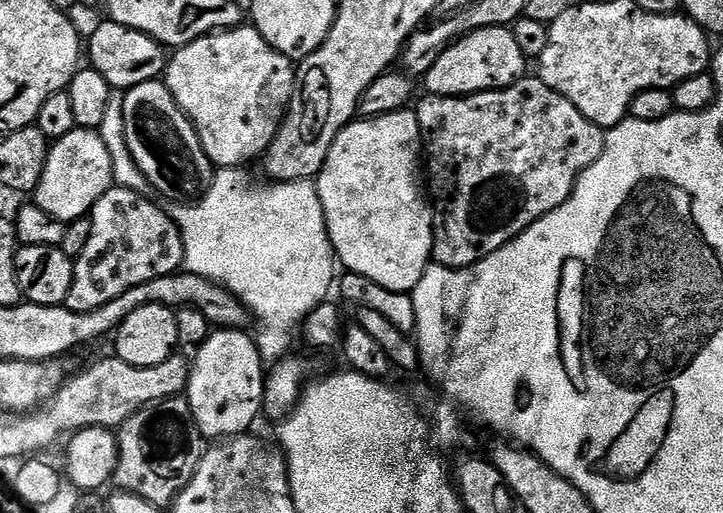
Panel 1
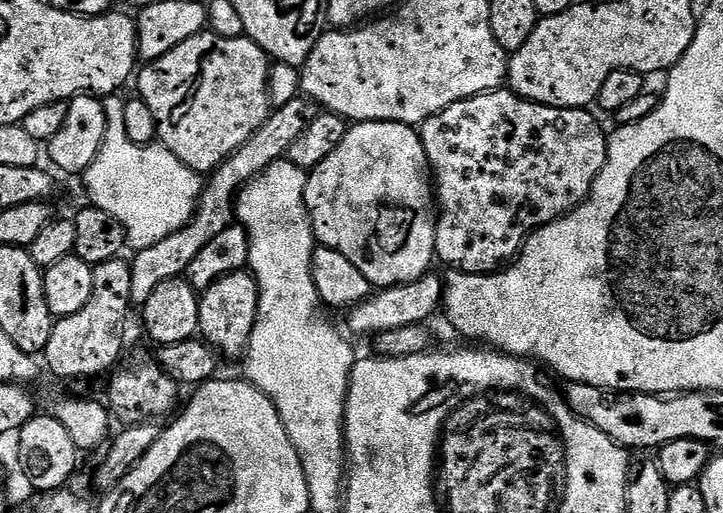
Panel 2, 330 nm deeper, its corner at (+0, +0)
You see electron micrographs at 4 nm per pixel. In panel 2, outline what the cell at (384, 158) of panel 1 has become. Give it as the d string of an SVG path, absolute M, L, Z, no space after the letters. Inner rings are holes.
M366 120L356 122L349 127L348 133L338 142L334 154L326 158L318 167L308 172L306 182L306 194L304 195L304 205L308 208L308 217L312 223L312 234L323 247L330 250L338 250L345 258L350 258L362 274L366 274L368 281L377 289L394 288L398 284L412 284L415 280L421 280L429 271L428 268L434 264L436 256L436 221L438 219L437 209L434 207L434 188L430 183L430 169L428 166L428 156L424 152L424 143L420 140L420 133L413 125L395 124L394 122L382 122L381 120Z

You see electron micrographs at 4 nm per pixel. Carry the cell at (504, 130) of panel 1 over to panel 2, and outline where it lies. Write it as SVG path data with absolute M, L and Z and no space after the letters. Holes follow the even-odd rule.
M511 90L484 92L480 96L471 96L454 106L443 108L419 125L420 140L424 143L424 152L428 156L429 169L434 173L434 192L438 197L438 219L436 221L436 256L449 269L469 274L487 274L507 265L524 247L525 240L536 229L552 220L568 215L579 204L587 200L602 166L606 166L608 157L608 136L600 129L600 124L591 116L591 111L582 108L551 108L548 104L536 104L525 100Z

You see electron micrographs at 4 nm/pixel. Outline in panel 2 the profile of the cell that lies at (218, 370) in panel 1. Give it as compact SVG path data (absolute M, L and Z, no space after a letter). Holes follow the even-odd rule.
M241 270L223 276L200 296L199 335L216 349L217 353L240 356L249 351L252 331L258 314L260 288L251 271Z

